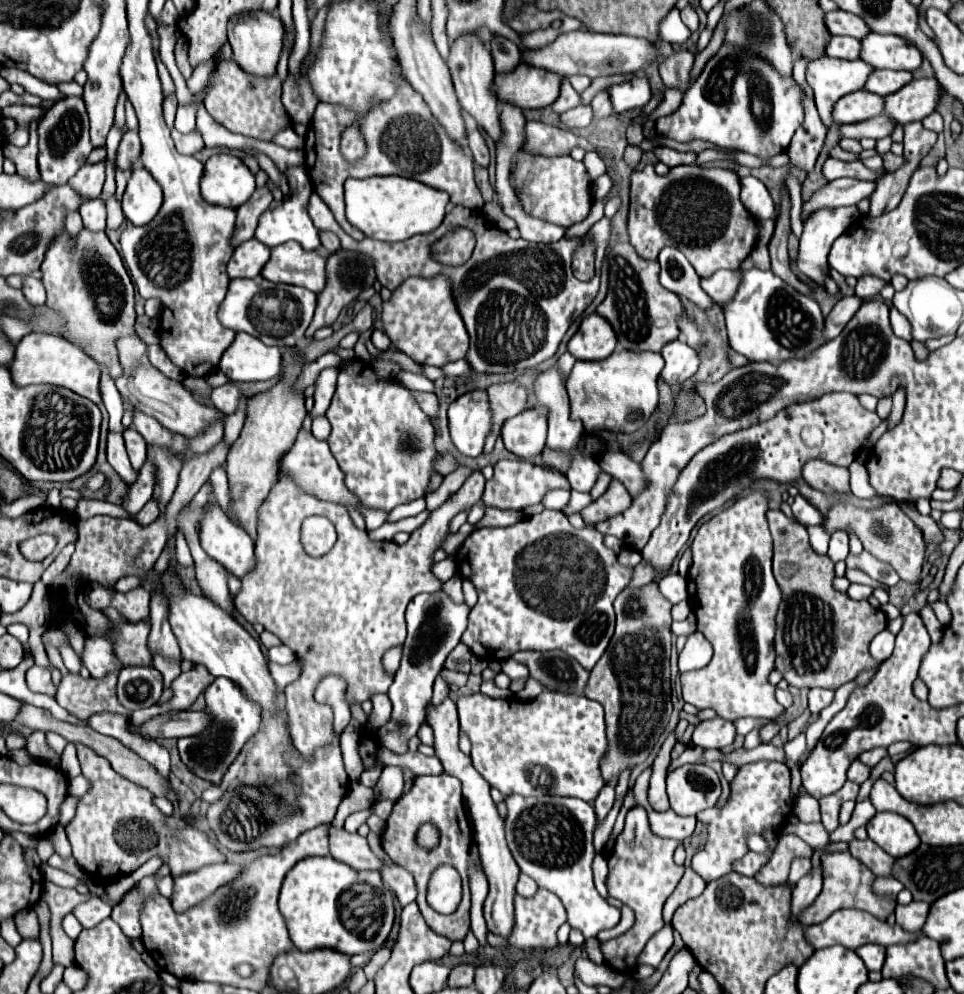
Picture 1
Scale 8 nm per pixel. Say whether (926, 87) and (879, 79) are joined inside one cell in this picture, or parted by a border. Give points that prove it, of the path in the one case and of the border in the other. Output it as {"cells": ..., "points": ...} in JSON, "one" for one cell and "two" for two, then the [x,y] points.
{"cells":"two","points":[[884,97],[897,92],[897,90],[901,90],[912,79]]}

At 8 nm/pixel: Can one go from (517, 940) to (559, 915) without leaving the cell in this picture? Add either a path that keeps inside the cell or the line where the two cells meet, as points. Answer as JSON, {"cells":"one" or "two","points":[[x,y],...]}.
{"cells":"one","points":[[531,940],[555,922]]}

